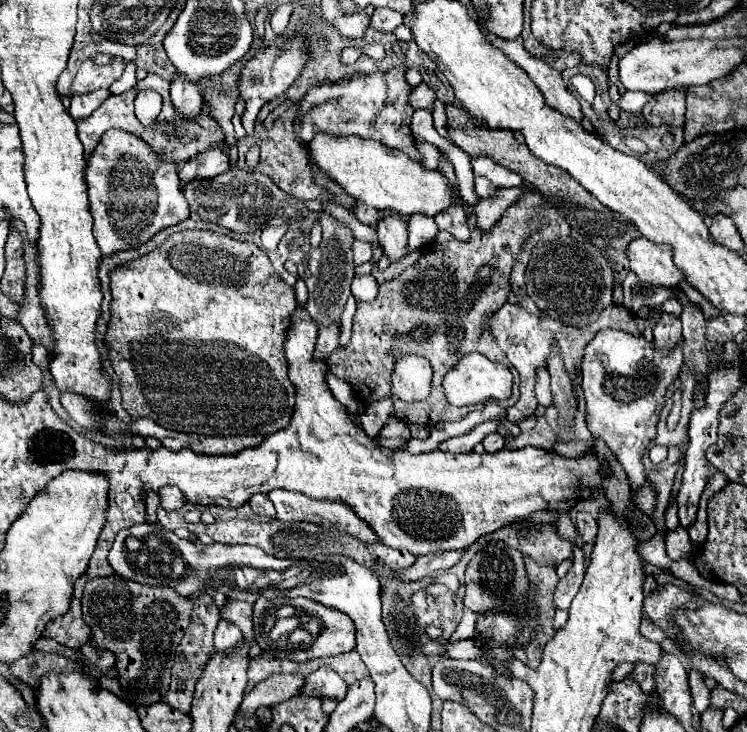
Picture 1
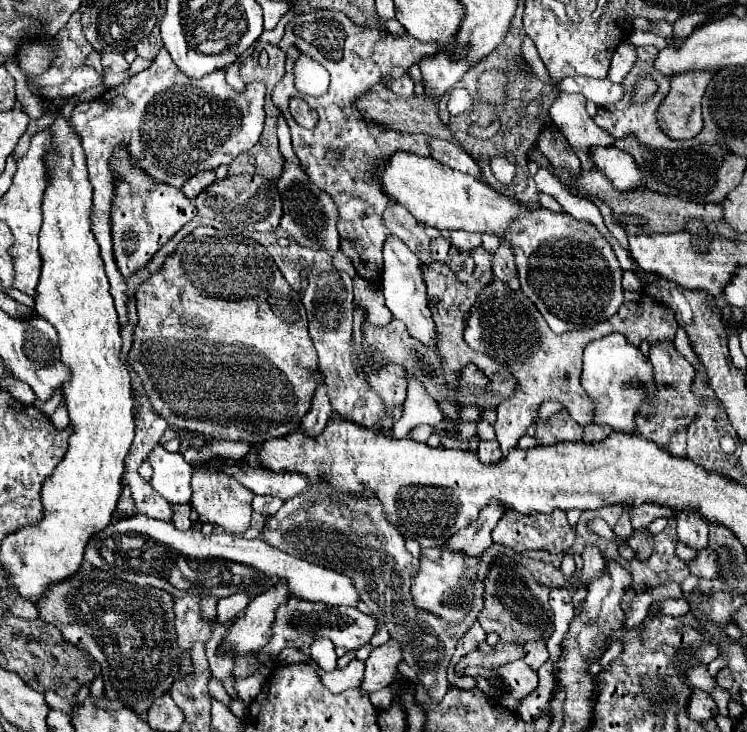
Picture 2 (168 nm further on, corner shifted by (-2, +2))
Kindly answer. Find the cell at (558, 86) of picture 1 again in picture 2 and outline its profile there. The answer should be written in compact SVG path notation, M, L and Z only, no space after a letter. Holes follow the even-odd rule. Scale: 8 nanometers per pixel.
M560 93L550 105L550 119L558 125L570 147L578 153L582 169L592 169L588 151L598 145L612 145L614 139L602 131L584 109L586 99L580 93Z

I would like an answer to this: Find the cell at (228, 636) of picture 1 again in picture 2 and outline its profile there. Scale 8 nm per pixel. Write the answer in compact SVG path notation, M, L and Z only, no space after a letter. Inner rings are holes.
M234 593L230 597L224 597L224 599L218 599L218 605L216 605L216 625L226 625L228 621L232 621L236 617L236 613L244 611L244 607L248 605L250 597L246 593Z

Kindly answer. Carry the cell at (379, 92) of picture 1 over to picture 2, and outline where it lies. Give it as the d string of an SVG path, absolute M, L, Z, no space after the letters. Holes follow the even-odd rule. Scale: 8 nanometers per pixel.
M310 11L296 15L286 25L286 33L278 45L286 51L288 65L284 79L272 93L272 101L282 109L282 115L288 121L292 131L292 147L302 169L318 189L334 199L338 209L338 233L342 239L340 249L352 259L360 277L378 281L382 275L382 245L390 235L382 223L382 211L394 201L382 193L378 181L374 179L374 171L396 151L410 151L430 157L432 147L430 135L398 133L386 125L366 121L358 109L354 109L354 101L370 93L374 85L390 87L388 81L396 81L398 77L406 75L412 65L420 63L424 57L436 55L440 47L434 43L420 43L406 33L392 35L356 27L346 15L336 11ZM300 55L308 55L330 73L330 91L324 97L306 97L296 89L294 63ZM292 97L304 99L318 113L320 121L314 129L302 129L294 121L288 109L288 101Z

